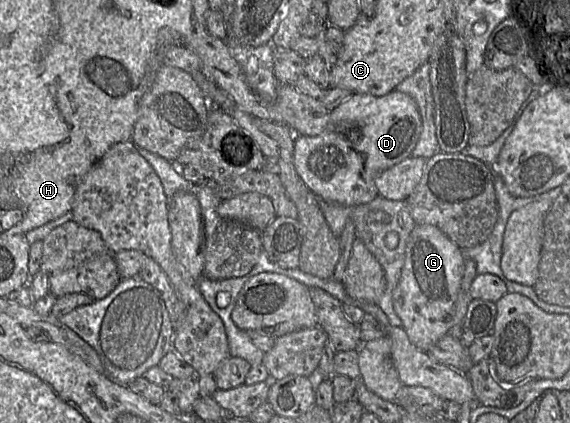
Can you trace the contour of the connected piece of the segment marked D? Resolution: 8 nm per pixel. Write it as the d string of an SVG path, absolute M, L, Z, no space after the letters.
M394 89L383 96L353 93L330 114L330 127L317 136L296 136L294 167L319 200L354 207L378 196L376 177L411 156L422 131L415 100Z

